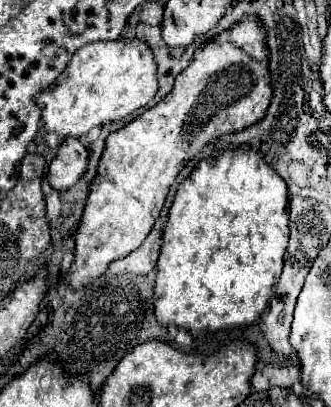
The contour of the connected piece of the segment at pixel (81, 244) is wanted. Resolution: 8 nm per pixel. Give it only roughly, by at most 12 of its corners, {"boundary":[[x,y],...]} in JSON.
{"boundary":[[266,31],[196,49],[156,107],[108,135],[66,273],[140,247],[206,143],[260,121]]}

